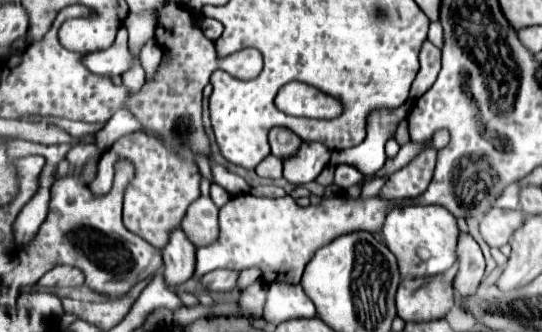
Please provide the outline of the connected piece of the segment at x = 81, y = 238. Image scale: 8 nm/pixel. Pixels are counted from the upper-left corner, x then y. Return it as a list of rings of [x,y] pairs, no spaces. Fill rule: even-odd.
[[[126,160],[115,165],[112,191],[104,197],[94,197],[78,177],[64,177],[52,185],[48,217],[42,223],[34,241],[26,247],[28,271],[24,285],[36,285],[50,267],[62,263],[84,271],[86,285],[110,299],[120,299],[136,283],[152,277],[162,267],[160,249],[152,247],[142,237],[130,233],[122,223],[124,191],[135,174],[134,166]],[[125,185],[125,189],[121,188]]]

